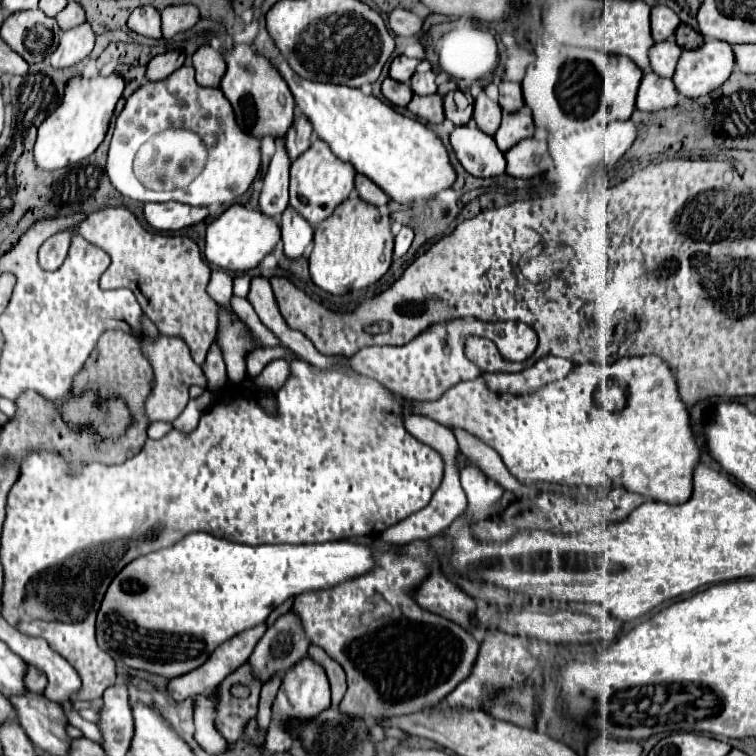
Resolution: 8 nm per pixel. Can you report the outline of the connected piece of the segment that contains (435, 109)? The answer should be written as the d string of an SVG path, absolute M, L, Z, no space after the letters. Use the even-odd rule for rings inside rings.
M413 95L411 103L407 105L407 109L417 115L419 119L427 121L427 123L441 123L445 119L443 115L443 99L441 95L427 95L427 97L419 97Z

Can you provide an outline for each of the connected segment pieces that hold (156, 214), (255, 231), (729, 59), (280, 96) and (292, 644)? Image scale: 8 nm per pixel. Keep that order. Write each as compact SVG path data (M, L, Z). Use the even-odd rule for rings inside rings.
M147 203L143 207L145 221L155 231L177 231L195 225L207 217L205 207L191 207L185 203Z
M231 205L225 213L207 225L203 255L213 267L219 267L227 273L245 273L249 269L255 269L261 259L273 251L279 239L281 231L275 219L267 219L263 213L249 211L243 205Z
M705 39L699 49L685 49L679 57L673 83L685 97L701 97L723 85L735 67L733 49L725 41Z
M235 45L227 57L227 73L219 89L233 105L239 127L257 139L267 135L273 139L283 139L293 125L295 103L291 99L289 87L283 83L281 75L277 75L271 63L267 63L267 59L259 59L255 51L251 51L251 45Z
M287 613L279 617L257 643L249 663L253 669L253 677L265 685L273 675L285 675L287 669L297 665L307 655L307 637L303 635L303 627L299 627L299 619Z

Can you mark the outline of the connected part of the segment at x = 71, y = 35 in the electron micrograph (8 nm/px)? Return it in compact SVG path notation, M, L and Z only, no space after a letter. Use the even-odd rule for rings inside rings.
M89 23L73 27L71 31L65 31L59 41L59 47L49 57L51 67L65 69L65 67L77 65L79 61L89 57L93 43L95 43L95 35L93 35Z

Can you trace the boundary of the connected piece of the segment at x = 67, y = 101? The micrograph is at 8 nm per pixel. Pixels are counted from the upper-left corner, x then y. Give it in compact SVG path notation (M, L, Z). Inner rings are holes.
M119 75L83 79L73 77L65 87L63 103L41 123L35 141L35 165L41 171L57 171L77 161L87 159L105 139L113 109L123 93L123 79Z

